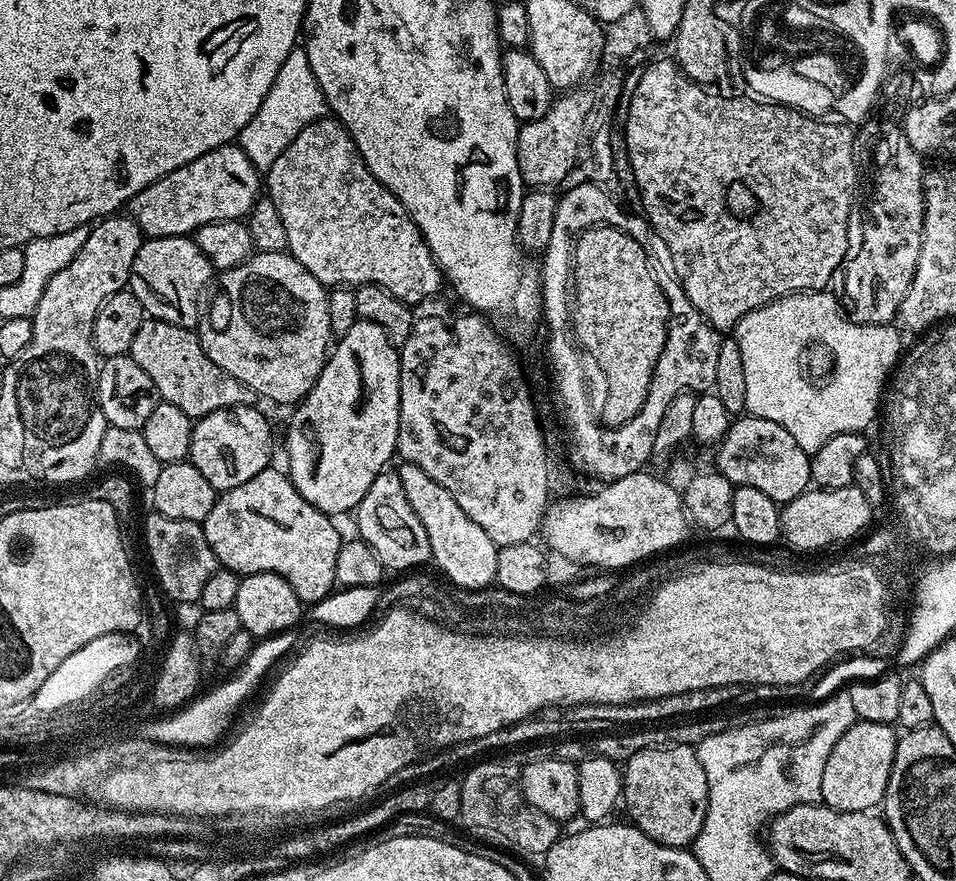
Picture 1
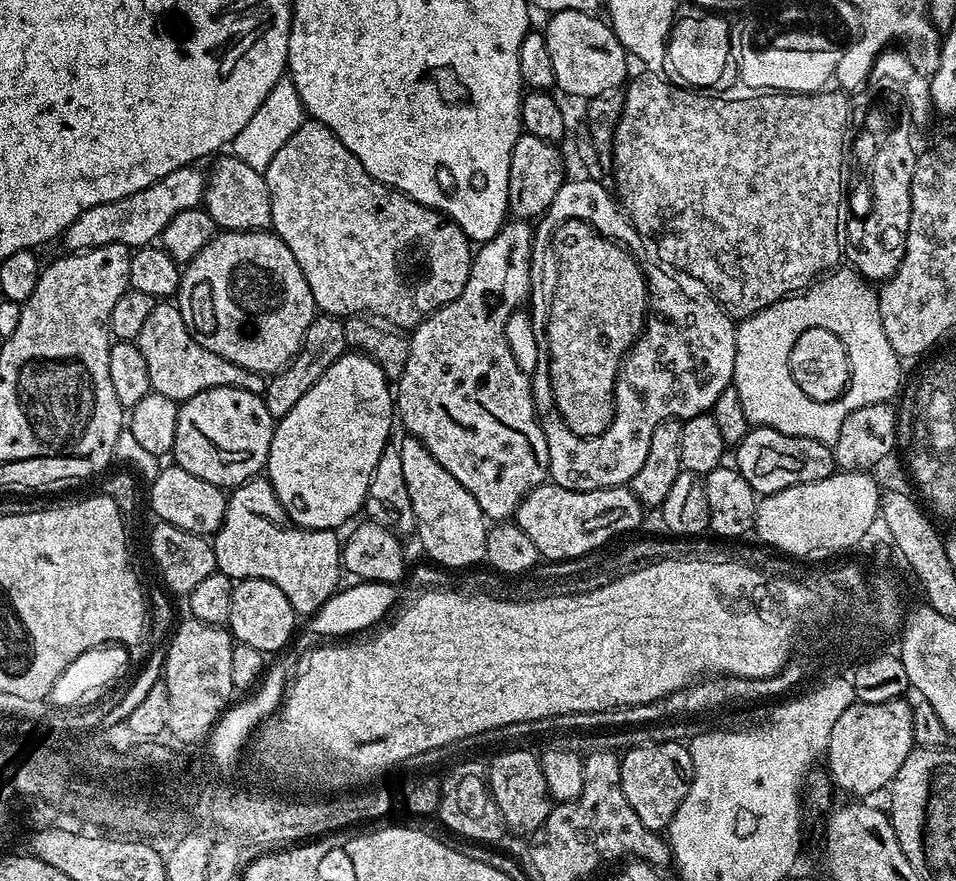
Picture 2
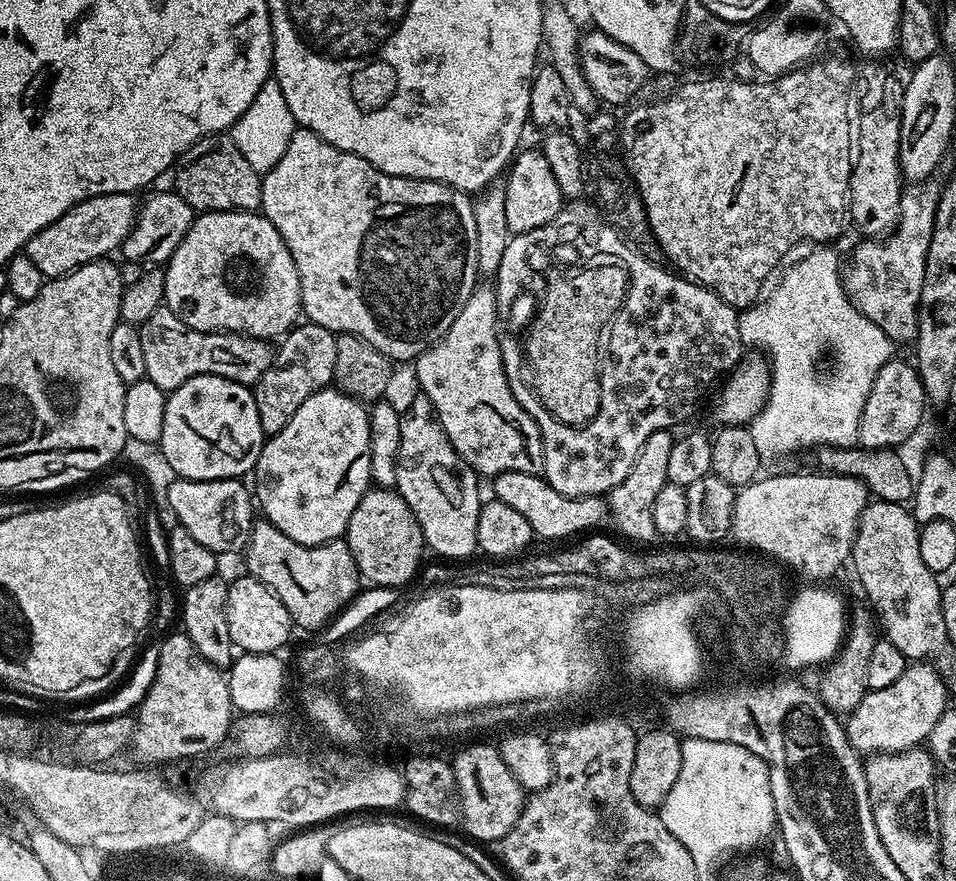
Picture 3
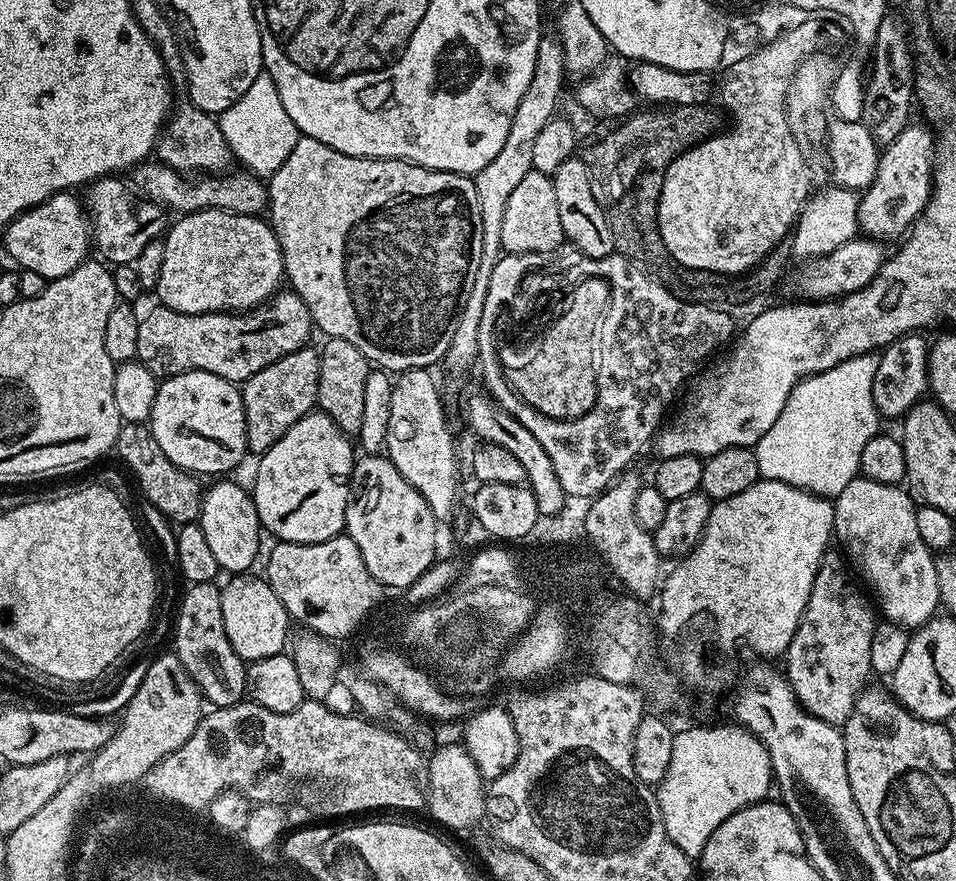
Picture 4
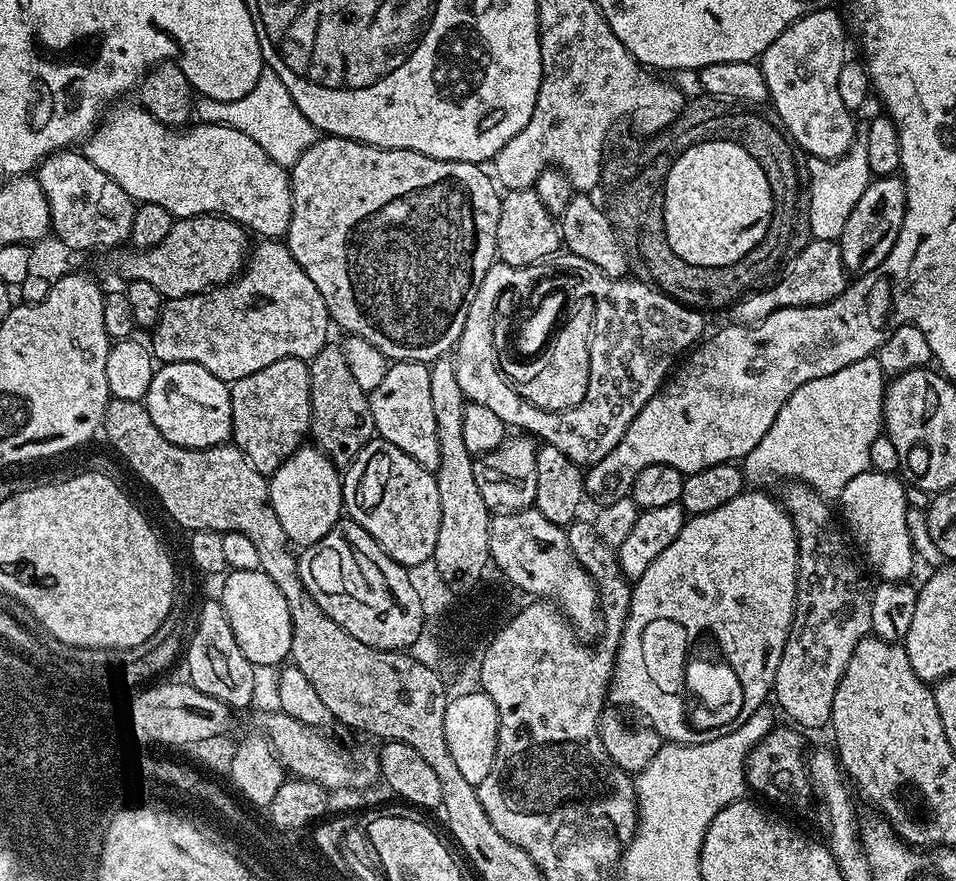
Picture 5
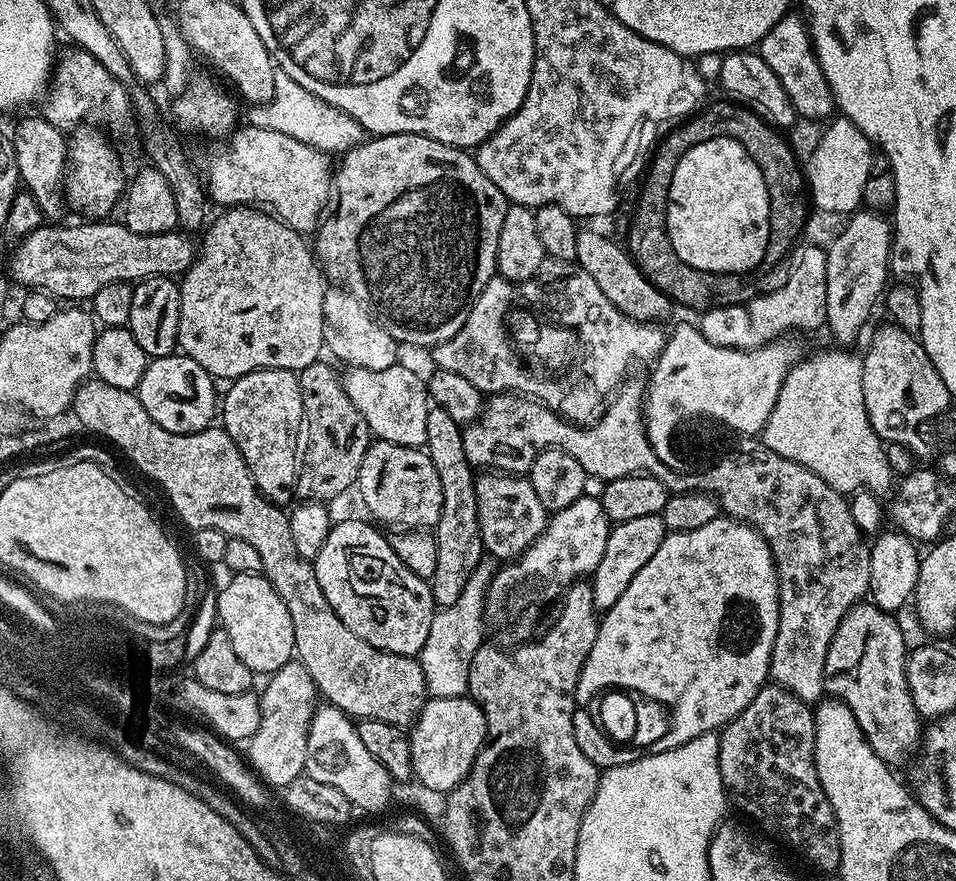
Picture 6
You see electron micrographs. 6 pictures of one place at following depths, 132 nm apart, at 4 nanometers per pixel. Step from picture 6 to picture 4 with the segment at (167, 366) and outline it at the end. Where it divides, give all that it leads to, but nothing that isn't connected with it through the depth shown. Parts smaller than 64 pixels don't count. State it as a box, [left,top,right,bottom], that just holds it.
[150,372,249,477]

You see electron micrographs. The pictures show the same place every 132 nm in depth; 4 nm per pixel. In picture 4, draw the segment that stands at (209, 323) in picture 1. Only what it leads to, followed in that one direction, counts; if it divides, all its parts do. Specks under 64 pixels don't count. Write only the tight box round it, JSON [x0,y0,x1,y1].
[154,208,284,314]

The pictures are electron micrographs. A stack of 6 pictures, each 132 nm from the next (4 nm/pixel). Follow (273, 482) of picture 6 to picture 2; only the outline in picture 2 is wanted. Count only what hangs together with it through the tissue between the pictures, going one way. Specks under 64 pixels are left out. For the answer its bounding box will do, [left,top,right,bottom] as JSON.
[262,314,347,421]

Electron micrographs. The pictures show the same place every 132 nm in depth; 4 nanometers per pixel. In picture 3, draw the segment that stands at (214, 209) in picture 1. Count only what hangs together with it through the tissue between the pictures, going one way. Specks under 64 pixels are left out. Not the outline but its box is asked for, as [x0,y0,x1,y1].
[26,192,138,278]

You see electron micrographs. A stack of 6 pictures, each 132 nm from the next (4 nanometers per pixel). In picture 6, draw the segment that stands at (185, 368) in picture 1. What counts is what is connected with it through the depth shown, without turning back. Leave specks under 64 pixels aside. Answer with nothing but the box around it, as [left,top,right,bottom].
[178,206,326,382]

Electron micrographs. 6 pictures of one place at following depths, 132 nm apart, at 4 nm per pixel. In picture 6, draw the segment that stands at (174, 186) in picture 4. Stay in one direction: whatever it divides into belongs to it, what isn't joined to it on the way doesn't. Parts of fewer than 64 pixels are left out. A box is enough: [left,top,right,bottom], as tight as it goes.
[42,50,334,234]

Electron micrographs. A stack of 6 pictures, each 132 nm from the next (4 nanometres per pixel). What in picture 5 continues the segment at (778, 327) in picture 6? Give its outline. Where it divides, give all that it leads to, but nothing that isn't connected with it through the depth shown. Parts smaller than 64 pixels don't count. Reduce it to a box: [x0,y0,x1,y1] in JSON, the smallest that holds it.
[730,240,850,324]

